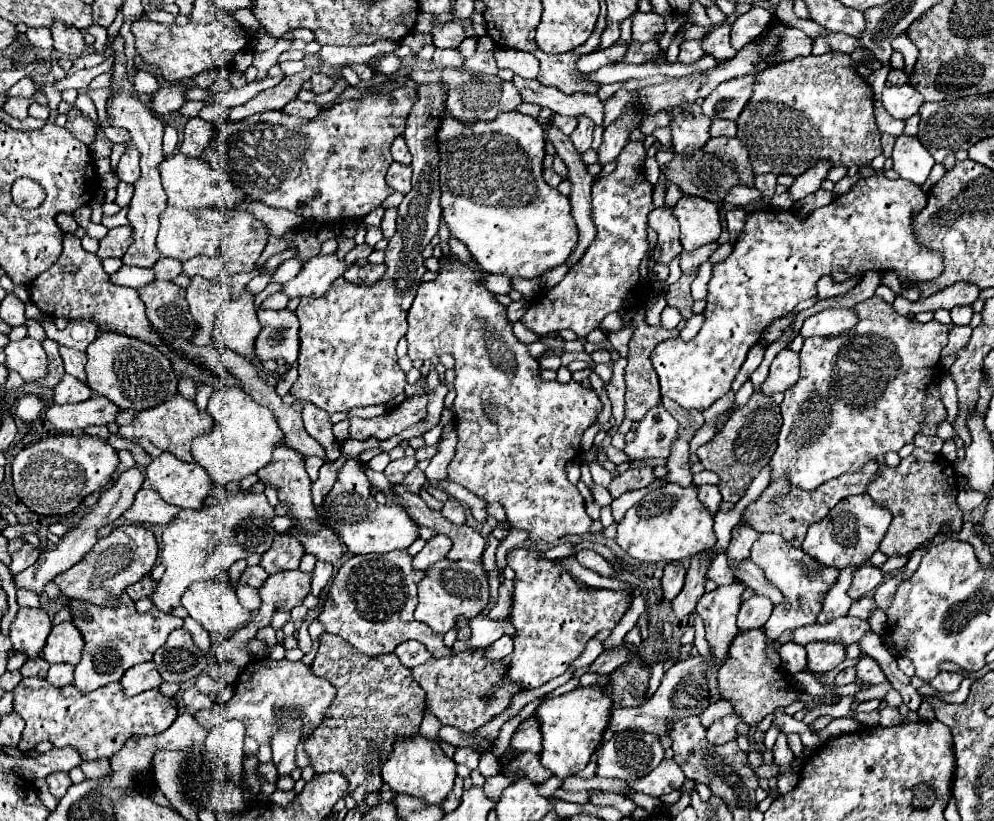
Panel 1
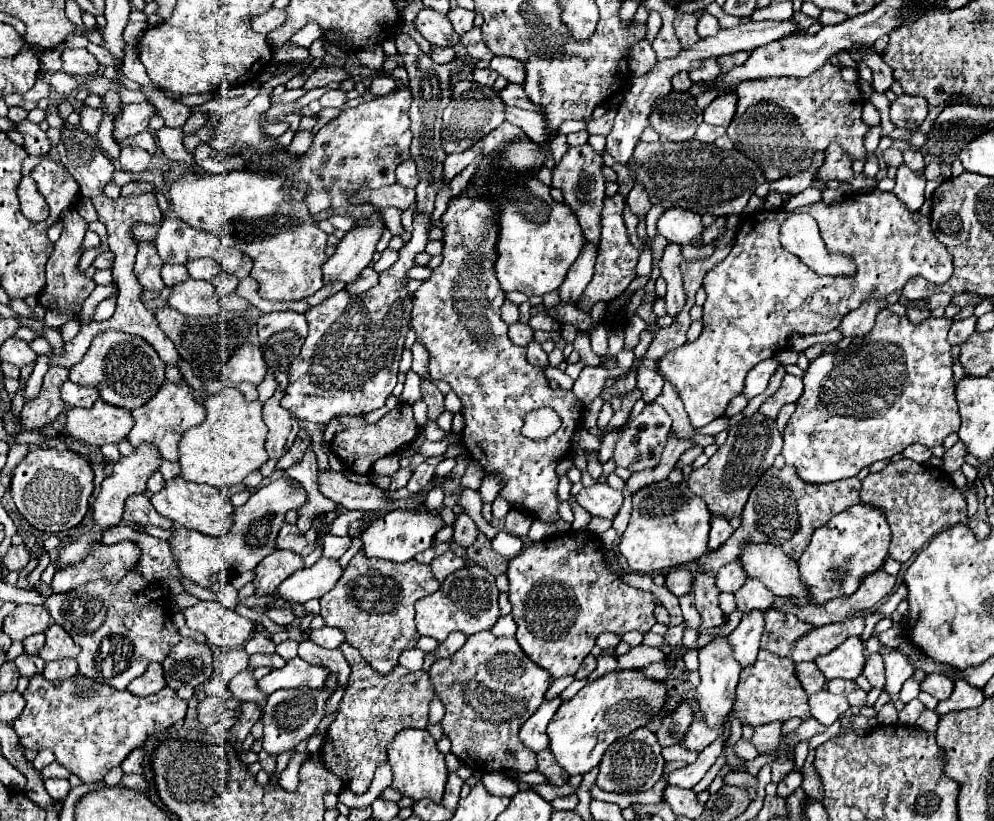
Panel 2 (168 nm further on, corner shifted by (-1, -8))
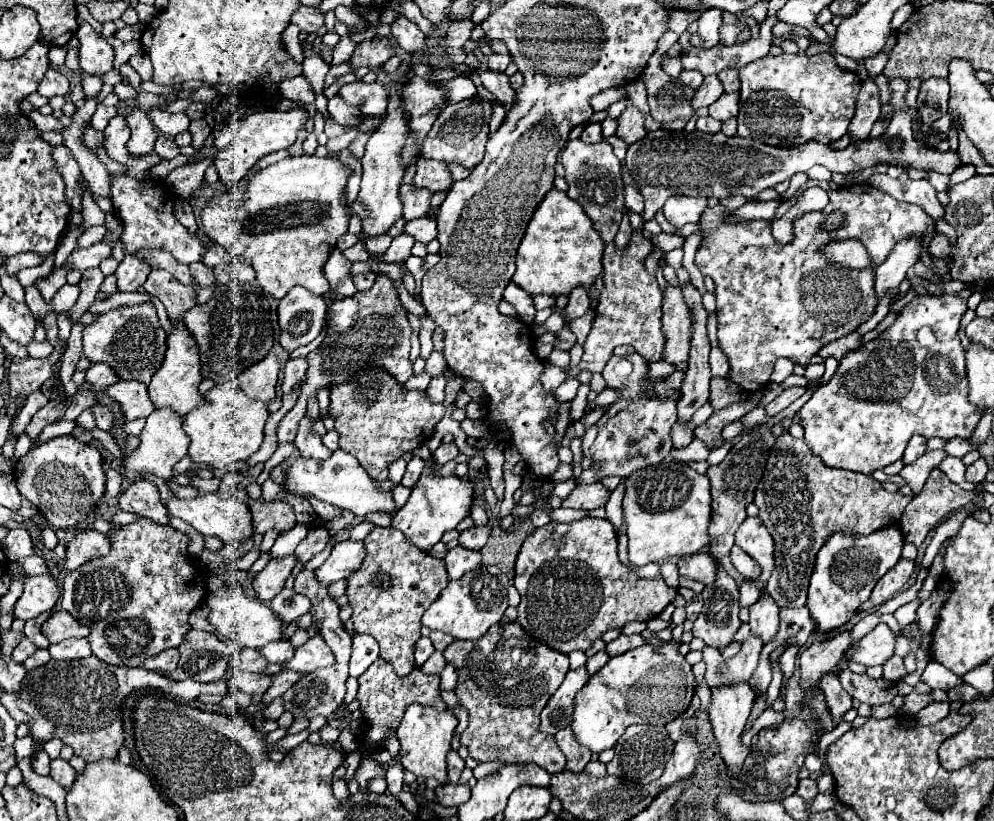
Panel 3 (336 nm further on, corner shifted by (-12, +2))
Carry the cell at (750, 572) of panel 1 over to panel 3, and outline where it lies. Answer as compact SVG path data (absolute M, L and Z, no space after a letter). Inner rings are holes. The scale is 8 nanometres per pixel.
M900 559L878 583L876 587L872 589L872 595L866 603L862 603L862 609L864 611L870 611L870 609L876 609L880 607L884 601L892 599L898 591L902 591L902 587L910 581L912 573L914 573L914 567L916 563L910 561L910 559Z

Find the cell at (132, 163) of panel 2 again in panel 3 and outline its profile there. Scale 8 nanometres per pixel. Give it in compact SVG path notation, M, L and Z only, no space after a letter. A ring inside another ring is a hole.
M132 109L124 115L124 119L132 131L132 137L128 141L128 151L134 155L146 155L154 151L158 133L154 131L154 123L146 117L146 113L142 109Z

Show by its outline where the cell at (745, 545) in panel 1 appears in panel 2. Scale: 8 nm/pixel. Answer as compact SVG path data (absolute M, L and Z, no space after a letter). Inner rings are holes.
M747 577L743 587L737 589L733 595L735 595L737 607L743 613L749 613L753 609L767 611L773 607L773 593L759 579L753 579L753 577Z

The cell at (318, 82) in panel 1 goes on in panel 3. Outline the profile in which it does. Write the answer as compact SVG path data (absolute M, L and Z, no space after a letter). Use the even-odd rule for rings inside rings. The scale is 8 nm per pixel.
M350 83L350 85L342 85L340 89L340 97L344 101L348 101L350 105L360 107L360 111L368 117L380 117L386 111L386 103L388 103L388 93L386 87L382 83Z

